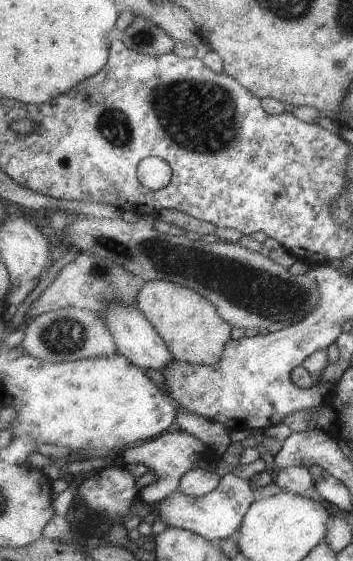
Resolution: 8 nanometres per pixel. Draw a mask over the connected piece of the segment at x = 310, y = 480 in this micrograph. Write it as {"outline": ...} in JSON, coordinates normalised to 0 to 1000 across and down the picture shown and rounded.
{"outline":[[[833,831],[805,834],[779,854],[782,863],[802,875],[819,875],[839,882],[873,884],[901,891],[898,854],[878,834],[867,831]]]}

